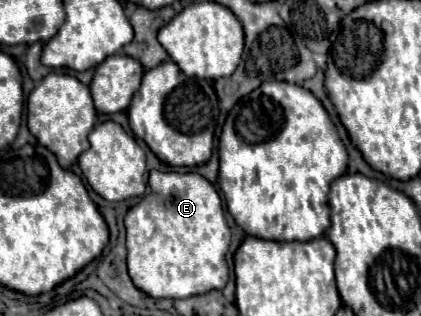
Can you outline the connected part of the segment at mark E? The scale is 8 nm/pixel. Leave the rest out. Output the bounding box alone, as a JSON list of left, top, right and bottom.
[124,171,230,299]

